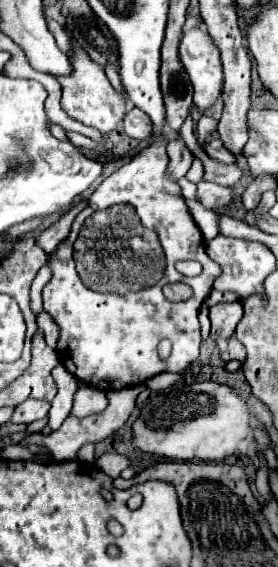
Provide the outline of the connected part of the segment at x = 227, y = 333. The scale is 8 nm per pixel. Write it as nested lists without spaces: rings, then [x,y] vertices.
[[[239,302],[231,304],[215,304],[209,308],[211,318],[211,338],[231,338],[239,320],[243,318],[243,306]]]

